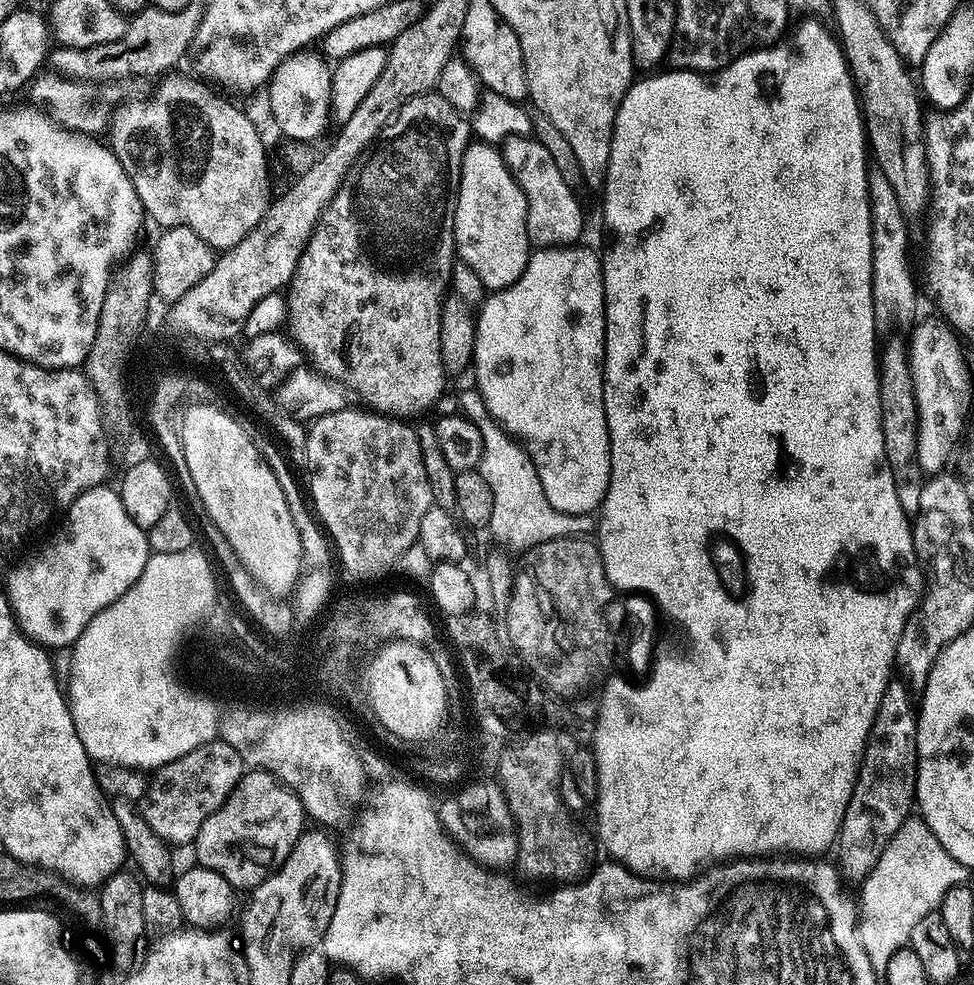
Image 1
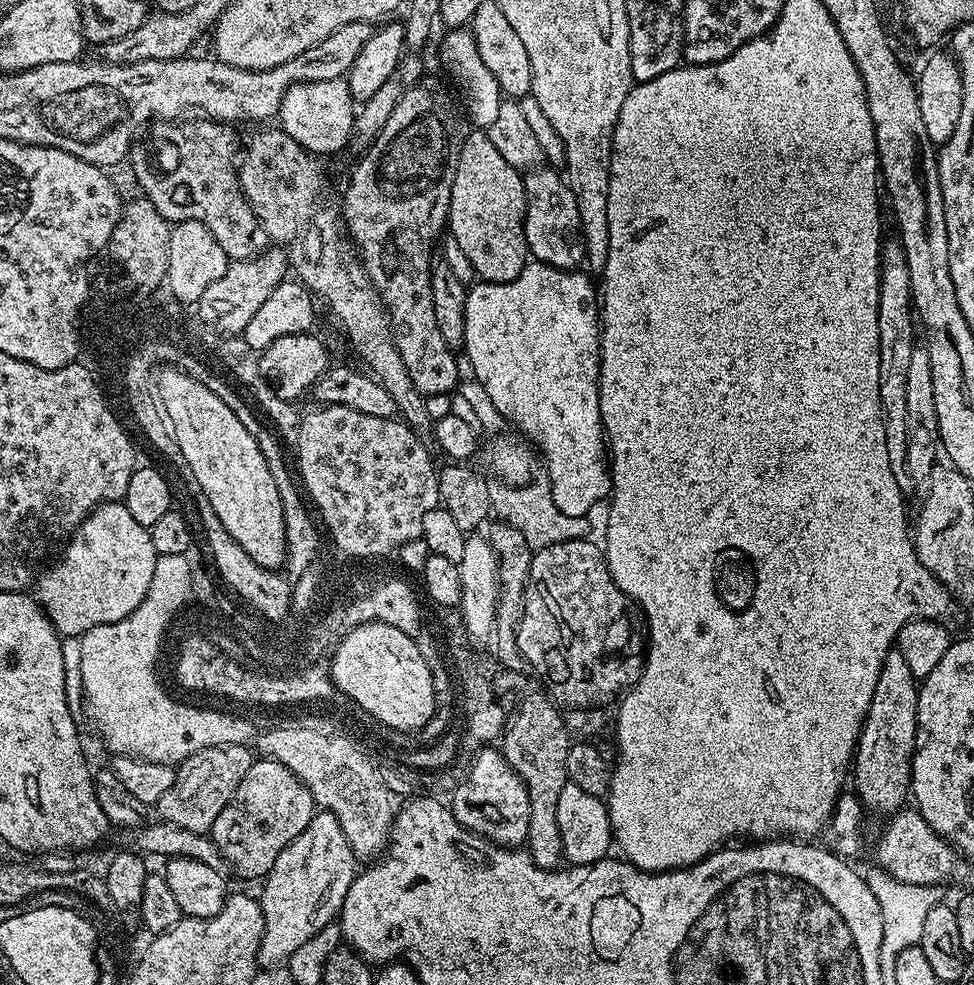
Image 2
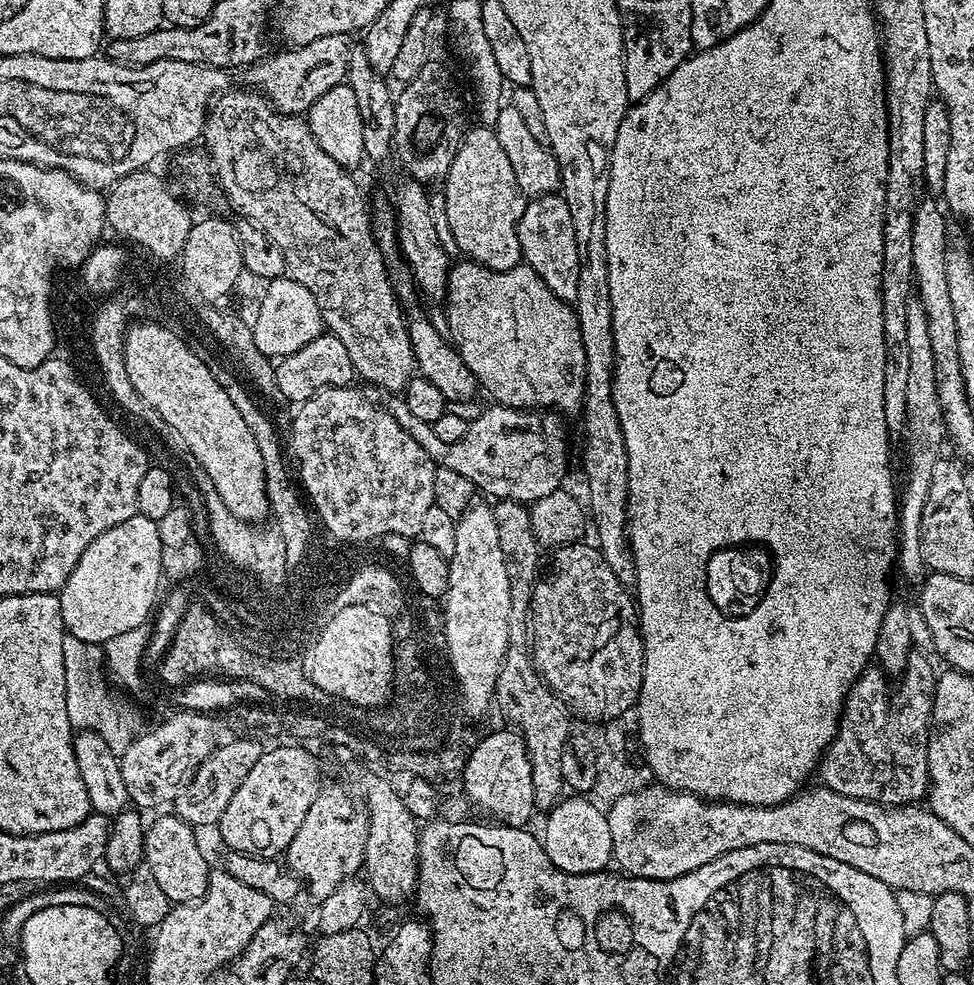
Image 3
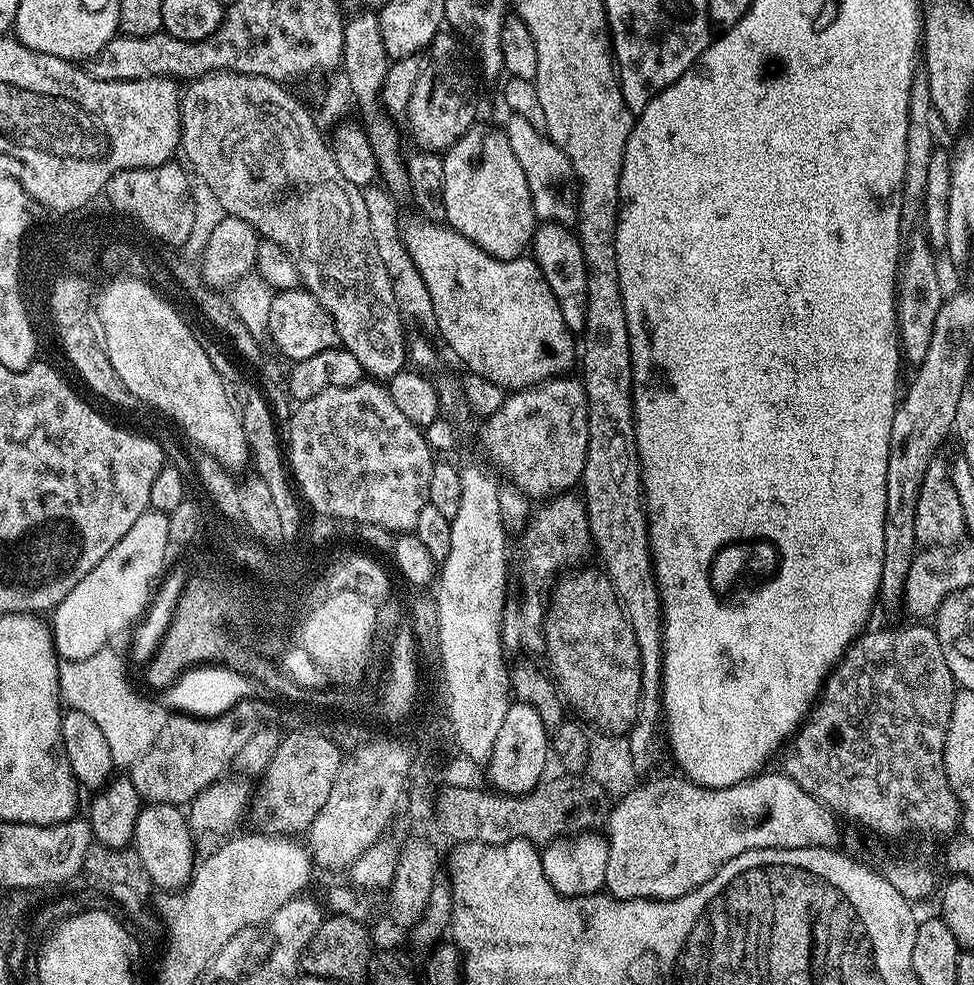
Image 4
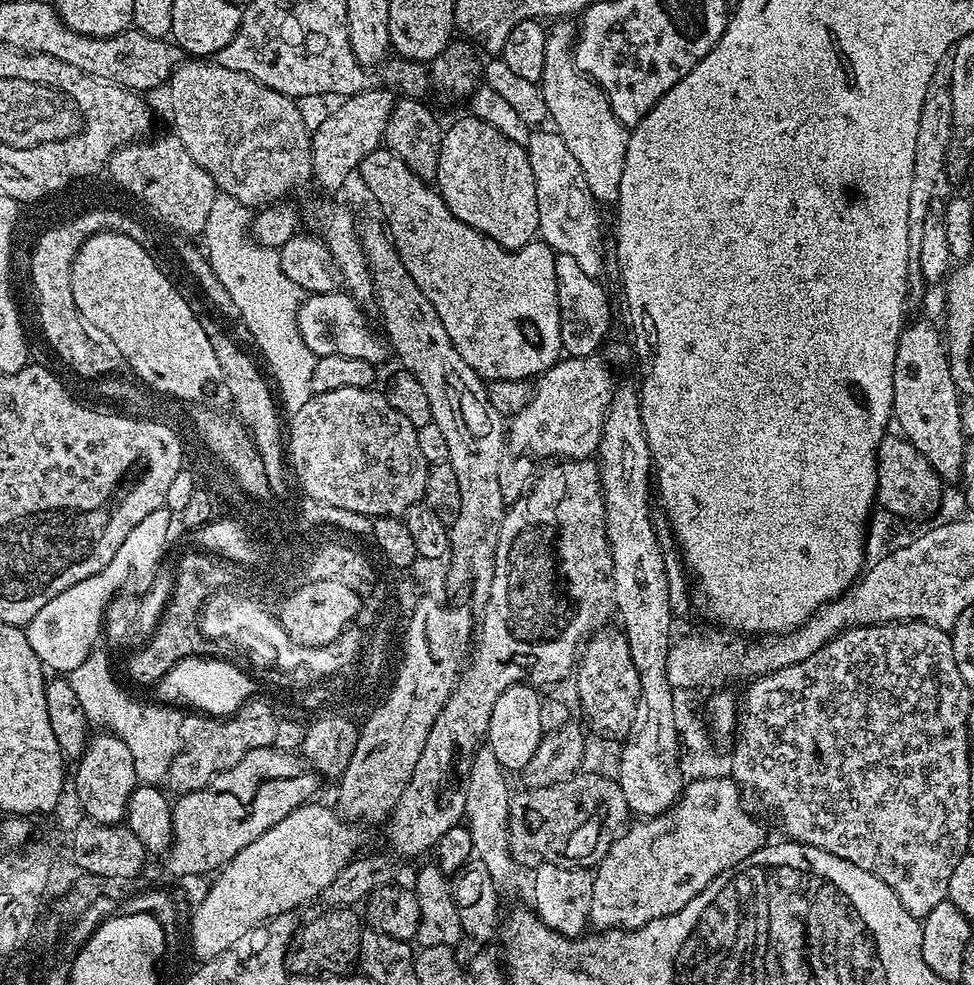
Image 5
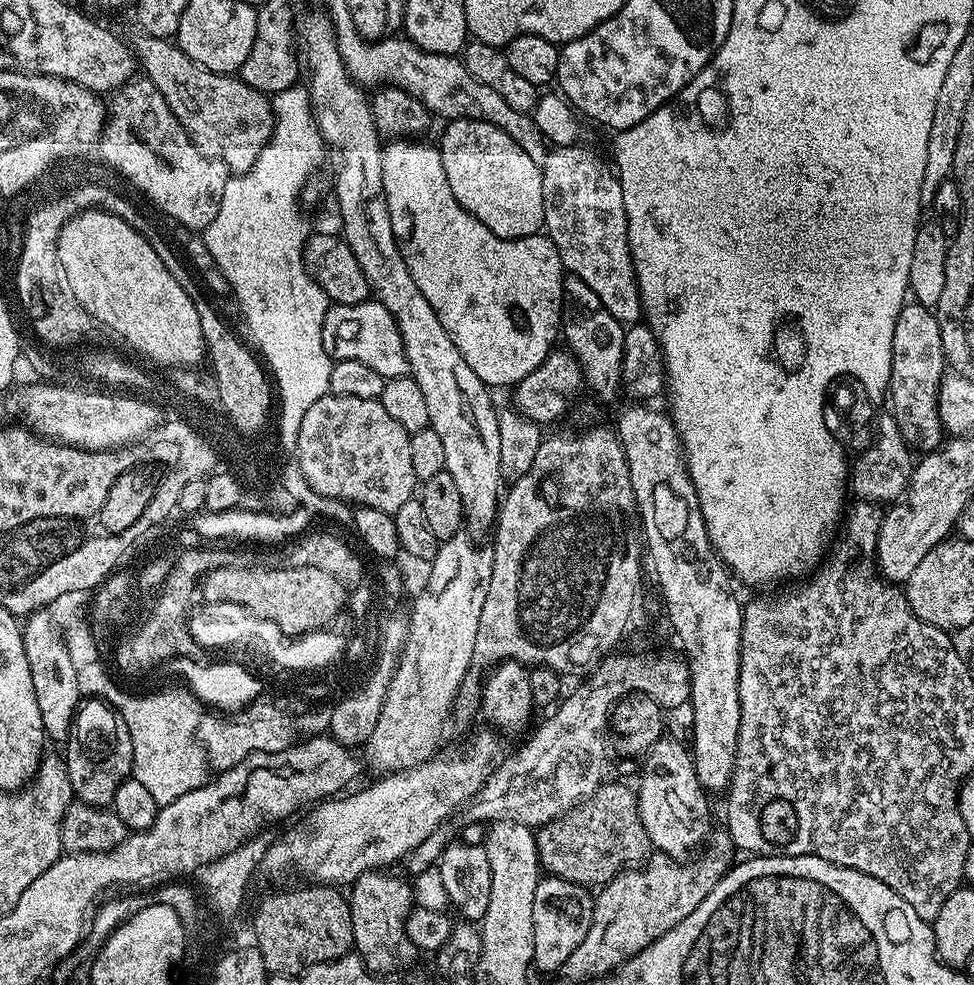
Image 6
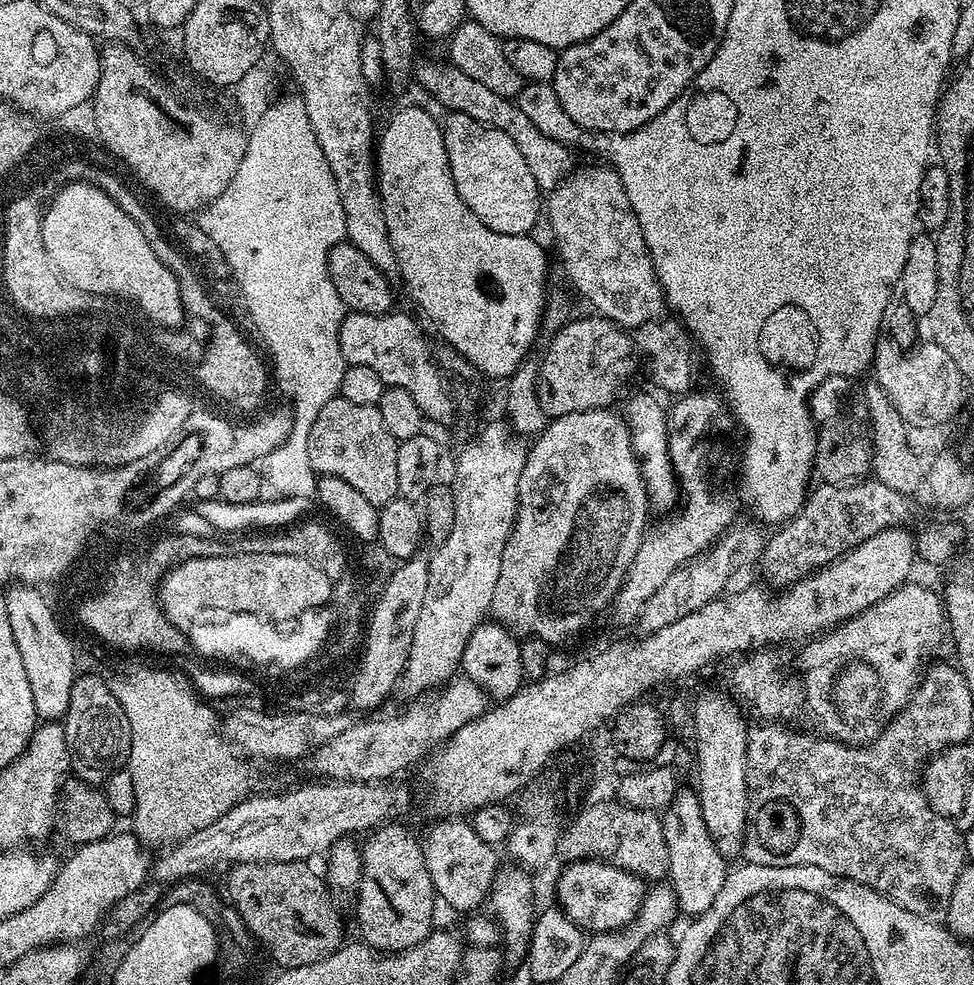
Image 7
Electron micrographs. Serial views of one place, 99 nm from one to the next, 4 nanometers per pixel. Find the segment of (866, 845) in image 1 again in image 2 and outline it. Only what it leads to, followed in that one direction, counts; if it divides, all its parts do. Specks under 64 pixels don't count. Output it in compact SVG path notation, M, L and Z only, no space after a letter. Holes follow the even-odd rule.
M891 651L884 655L883 662L875 669L872 682L874 698L870 698L870 710L860 731L859 742L853 755L852 779L854 778L854 792L867 811L886 814L898 812L904 805L911 789L912 758L916 751L916 732L918 714L918 681L914 674L910 674L910 666L906 658L898 651Z

